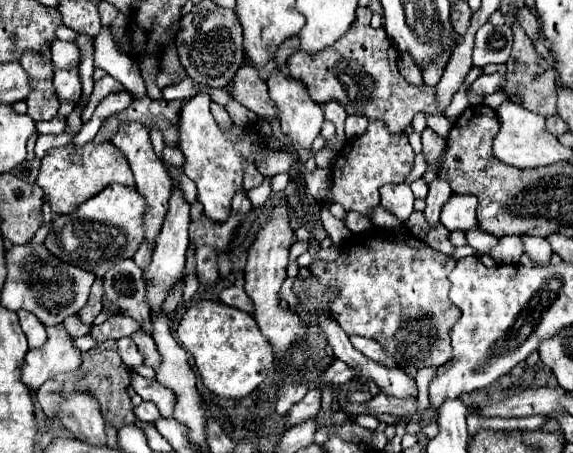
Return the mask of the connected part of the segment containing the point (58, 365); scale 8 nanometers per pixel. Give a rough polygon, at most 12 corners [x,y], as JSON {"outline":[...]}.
{"outline":[[63,324],[47,326],[47,342],[31,348],[21,380],[43,382],[81,366],[81,352]]}

